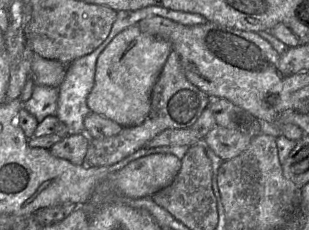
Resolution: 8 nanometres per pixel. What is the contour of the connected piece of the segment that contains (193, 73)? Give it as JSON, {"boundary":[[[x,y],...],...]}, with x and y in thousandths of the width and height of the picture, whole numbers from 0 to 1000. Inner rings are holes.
{"boundary":[[[518,70],[460,83],[443,109],[463,143],[544,178],[557,217],[579,239],[608,352],[686,435],[725,426],[845,530],[903,530],[906,496],[880,465],[880,448],[916,348],[903,304],[906,239],[841,148],[673,96],[595,113]]]}

